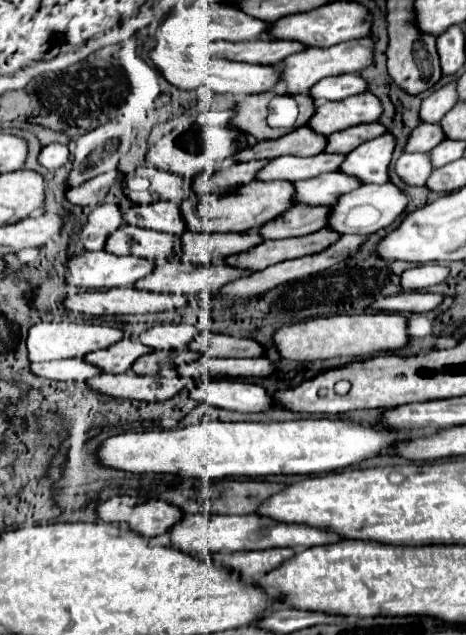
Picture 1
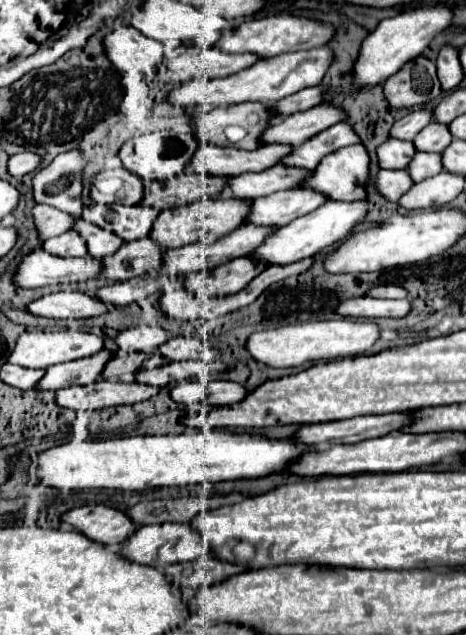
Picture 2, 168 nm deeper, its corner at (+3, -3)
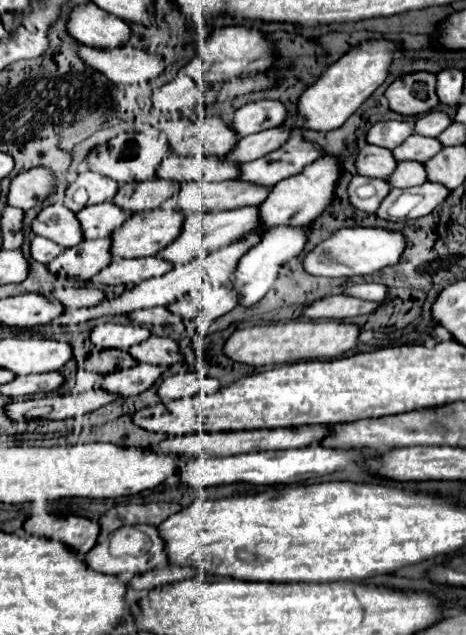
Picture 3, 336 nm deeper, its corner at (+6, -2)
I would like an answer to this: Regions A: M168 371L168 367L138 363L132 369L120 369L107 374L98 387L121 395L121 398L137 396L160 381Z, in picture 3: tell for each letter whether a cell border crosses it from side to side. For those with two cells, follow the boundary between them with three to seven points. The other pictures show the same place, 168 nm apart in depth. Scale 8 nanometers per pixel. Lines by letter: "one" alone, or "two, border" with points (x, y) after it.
A: one

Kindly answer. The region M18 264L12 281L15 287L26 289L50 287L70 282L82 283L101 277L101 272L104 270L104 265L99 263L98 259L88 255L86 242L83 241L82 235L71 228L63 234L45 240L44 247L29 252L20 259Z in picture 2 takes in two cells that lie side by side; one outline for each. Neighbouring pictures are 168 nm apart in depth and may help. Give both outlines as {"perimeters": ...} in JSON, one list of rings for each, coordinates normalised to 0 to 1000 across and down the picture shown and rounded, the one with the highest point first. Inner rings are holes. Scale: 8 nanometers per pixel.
{"perimeters":[[[[157,361],[144,362],[135,369],[103,375],[94,380],[94,394],[114,403],[133,406],[187,405],[189,394],[176,370],[159,365]]],[[[94,389],[49,403],[28,430],[32,452],[73,455],[217,436],[223,417],[193,405],[133,406],[103,400]]]]}

